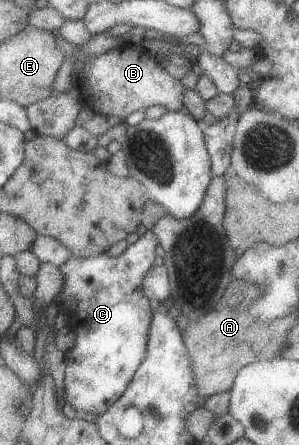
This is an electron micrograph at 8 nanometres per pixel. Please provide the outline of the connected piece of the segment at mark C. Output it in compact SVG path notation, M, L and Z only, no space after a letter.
M146 230L138 239L126 247L118 256L112 257L105 252L88 258L69 258L58 266L62 273L63 296L72 295L76 299L75 341L71 349L64 352L65 364L64 395L65 402L73 410L81 413L100 415L113 401L117 401L133 378L135 369L145 357L147 333L151 322L152 305L142 295L141 284L147 269L153 266L155 247L158 241L152 230Z

